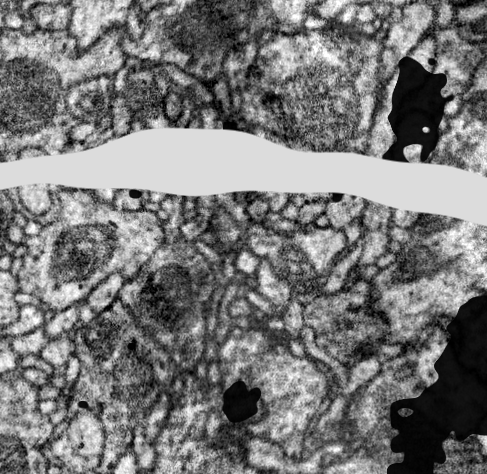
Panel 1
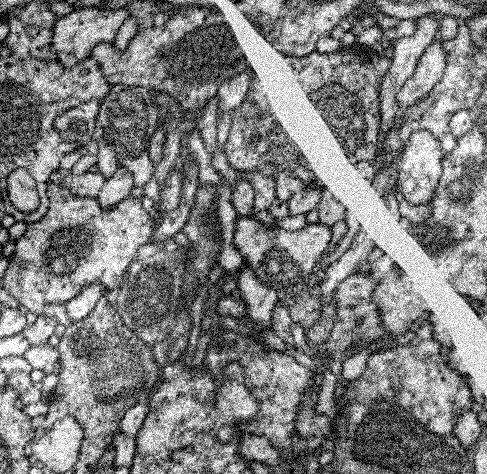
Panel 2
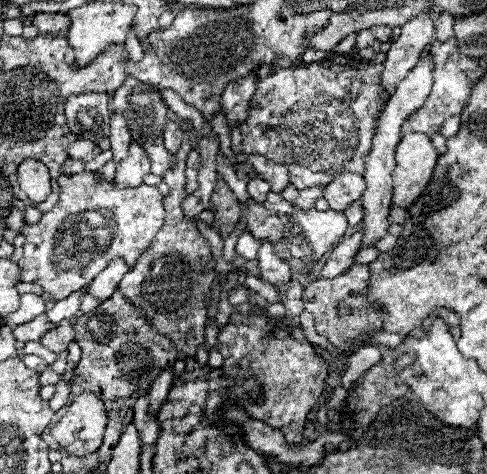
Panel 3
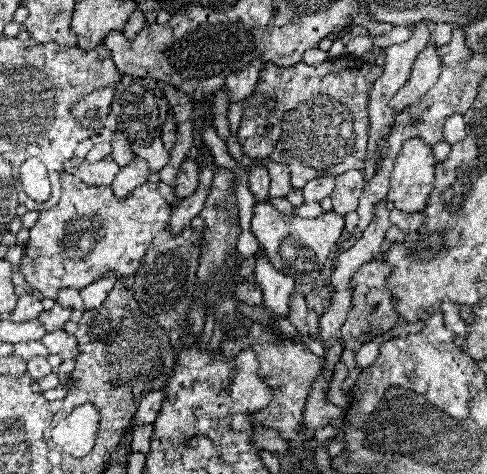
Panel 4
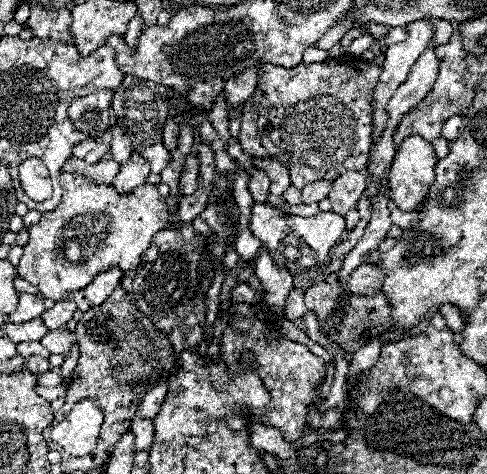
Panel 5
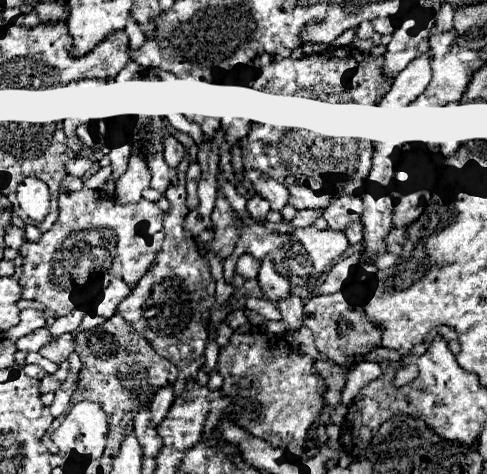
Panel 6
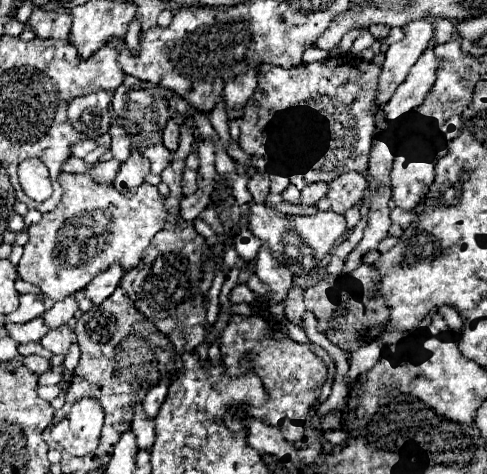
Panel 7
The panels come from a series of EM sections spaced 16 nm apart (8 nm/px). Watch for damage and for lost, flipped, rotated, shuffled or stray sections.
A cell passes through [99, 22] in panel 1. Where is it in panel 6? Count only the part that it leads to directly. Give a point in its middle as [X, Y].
[95, 13]

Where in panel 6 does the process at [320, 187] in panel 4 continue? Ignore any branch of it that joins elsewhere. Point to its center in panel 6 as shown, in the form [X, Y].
[306, 218]

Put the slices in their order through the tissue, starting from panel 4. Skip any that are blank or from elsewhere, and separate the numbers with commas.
4, 2, 5, 7, 1, 3, 6

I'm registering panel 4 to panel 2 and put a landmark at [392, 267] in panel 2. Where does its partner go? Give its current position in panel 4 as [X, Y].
[402, 258]

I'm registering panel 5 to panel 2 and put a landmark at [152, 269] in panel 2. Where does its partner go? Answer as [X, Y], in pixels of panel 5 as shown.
[168, 255]

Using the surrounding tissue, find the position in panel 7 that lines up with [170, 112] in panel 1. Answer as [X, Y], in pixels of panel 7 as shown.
[169, 143]

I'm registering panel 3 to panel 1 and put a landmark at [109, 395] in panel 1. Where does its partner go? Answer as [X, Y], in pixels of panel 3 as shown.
[110, 377]

